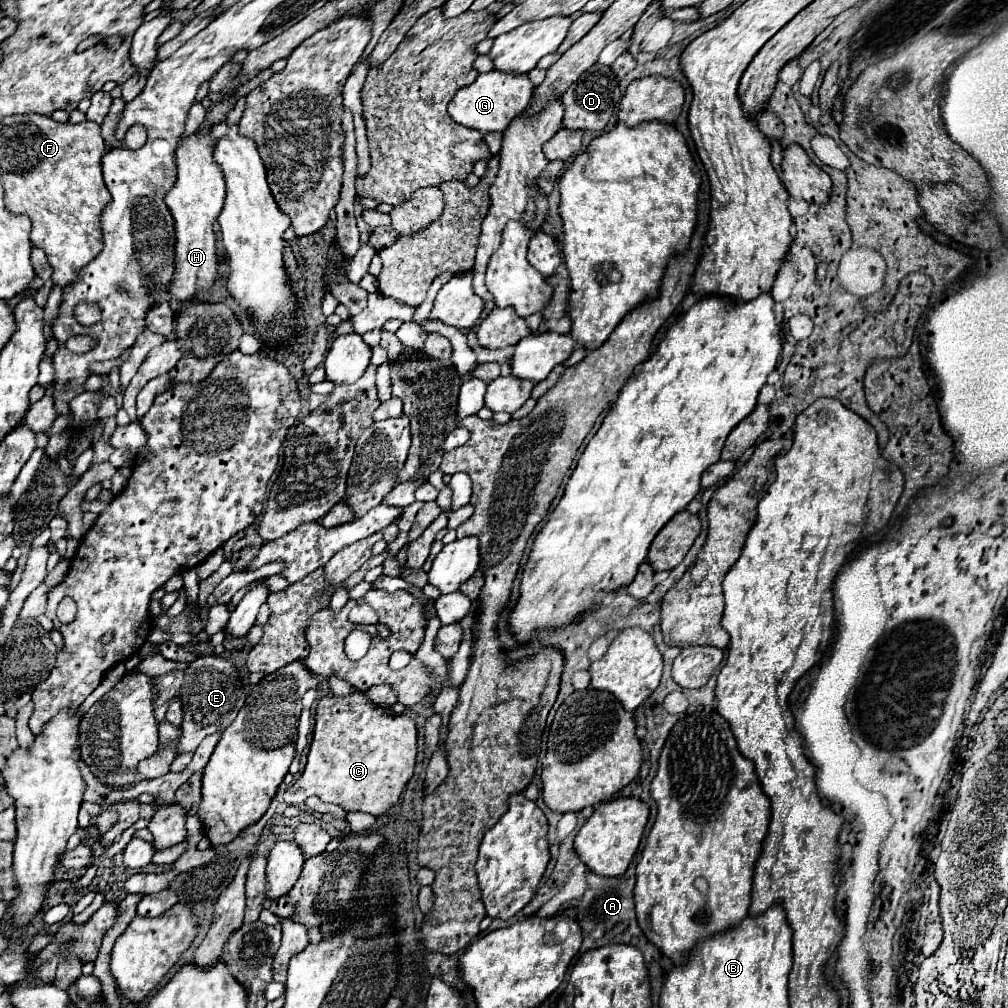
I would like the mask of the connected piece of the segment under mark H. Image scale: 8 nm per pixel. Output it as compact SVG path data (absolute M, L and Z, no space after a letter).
M211 131L207 135L191 135L177 147L177 183L165 195L165 203L175 219L175 273L169 293L177 301L191 301L209 291L217 279L217 231L215 223L223 209L225 181L219 165L213 161Z

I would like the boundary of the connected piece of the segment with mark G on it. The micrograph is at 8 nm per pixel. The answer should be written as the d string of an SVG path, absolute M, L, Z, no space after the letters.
M503 71L481 73L475 79L475 83L459 89L459 93L451 99L449 115L453 117L455 123L469 129L477 129L481 133L505 131L517 115L527 111L527 107L531 105L533 91L535 91L535 85L527 75L511 75Z

